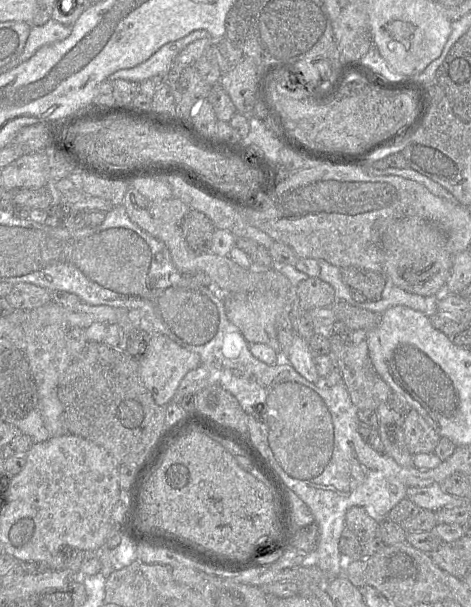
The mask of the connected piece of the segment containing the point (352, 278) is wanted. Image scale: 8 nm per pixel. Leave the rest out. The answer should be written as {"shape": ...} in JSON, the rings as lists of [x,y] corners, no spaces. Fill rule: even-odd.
{"shape":[[[348,266],[341,269],[342,280],[357,302],[375,302],[381,299],[387,278],[360,267]]]}

